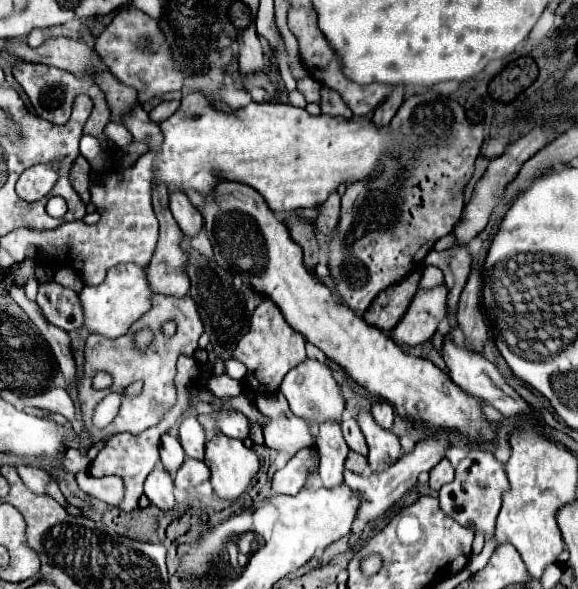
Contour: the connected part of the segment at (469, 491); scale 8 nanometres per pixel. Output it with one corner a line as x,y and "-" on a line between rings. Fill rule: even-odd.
470,450
468,456
458,464
456,478
440,488
440,508
446,516
456,520
460,526
470,528
472,532
482,532
486,538
494,536
496,516
502,506
502,494
508,490
508,478
504,466
486,450

